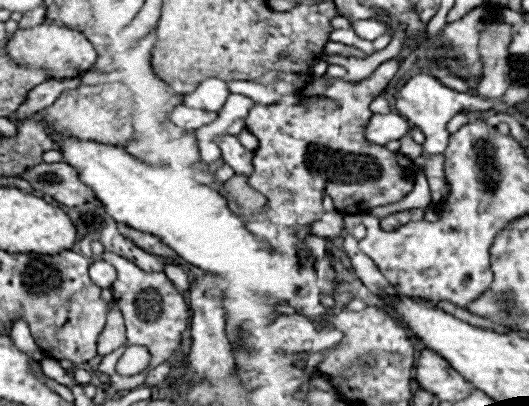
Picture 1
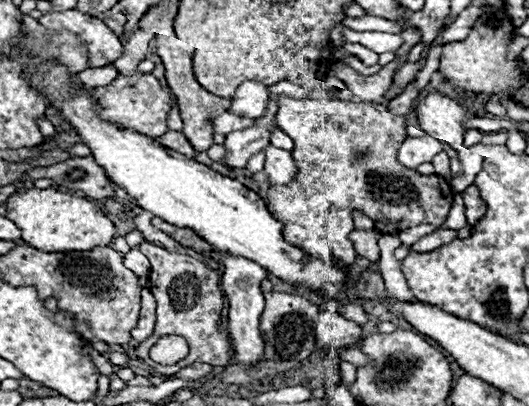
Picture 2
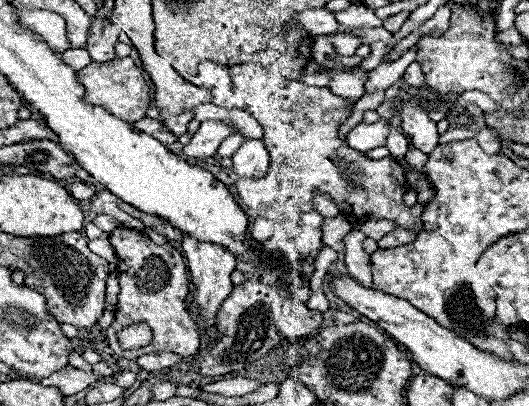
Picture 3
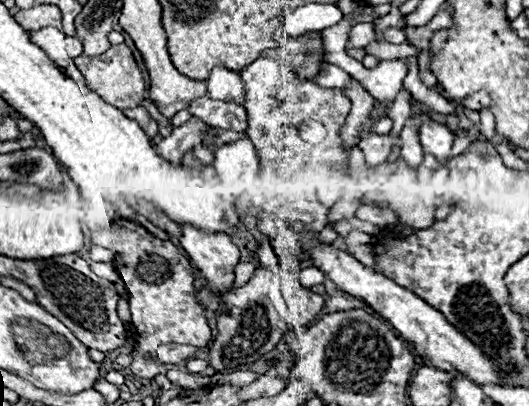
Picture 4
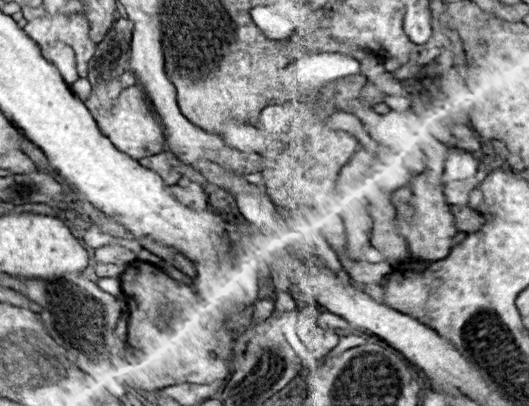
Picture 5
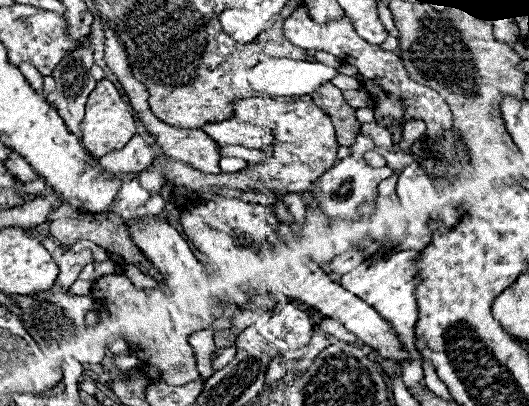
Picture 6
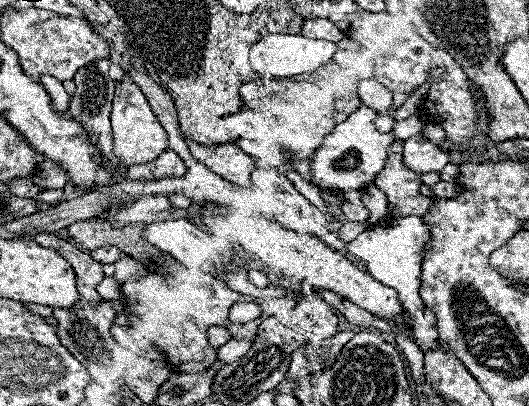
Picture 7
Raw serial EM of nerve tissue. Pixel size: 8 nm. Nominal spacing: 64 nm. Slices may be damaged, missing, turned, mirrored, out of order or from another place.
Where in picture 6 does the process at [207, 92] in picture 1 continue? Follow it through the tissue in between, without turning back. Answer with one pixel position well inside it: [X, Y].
[231, 132]

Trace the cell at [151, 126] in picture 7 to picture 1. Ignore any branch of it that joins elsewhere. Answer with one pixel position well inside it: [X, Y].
[93, 113]

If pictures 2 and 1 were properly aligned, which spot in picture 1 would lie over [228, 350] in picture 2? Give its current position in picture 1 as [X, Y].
[190, 355]

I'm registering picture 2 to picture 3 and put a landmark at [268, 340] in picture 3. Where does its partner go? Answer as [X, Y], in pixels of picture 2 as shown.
[305, 349]

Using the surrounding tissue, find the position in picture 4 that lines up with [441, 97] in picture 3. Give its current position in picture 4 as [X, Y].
[451, 96]

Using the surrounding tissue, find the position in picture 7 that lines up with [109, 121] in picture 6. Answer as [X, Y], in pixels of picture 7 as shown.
[135, 130]

